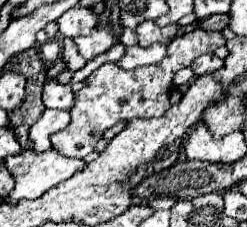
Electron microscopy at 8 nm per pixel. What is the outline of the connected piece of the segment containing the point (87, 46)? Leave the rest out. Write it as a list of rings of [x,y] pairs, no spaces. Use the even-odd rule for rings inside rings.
[[[96,28],[96,30],[94,30],[92,34],[88,34],[88,36],[76,36],[74,42],[76,42],[76,46],[78,46],[78,52],[80,52],[86,60],[92,60],[92,58],[96,58],[98,54],[102,54],[102,52],[106,52],[106,50],[112,48],[114,36],[112,36],[112,32],[106,30],[106,28]]]

